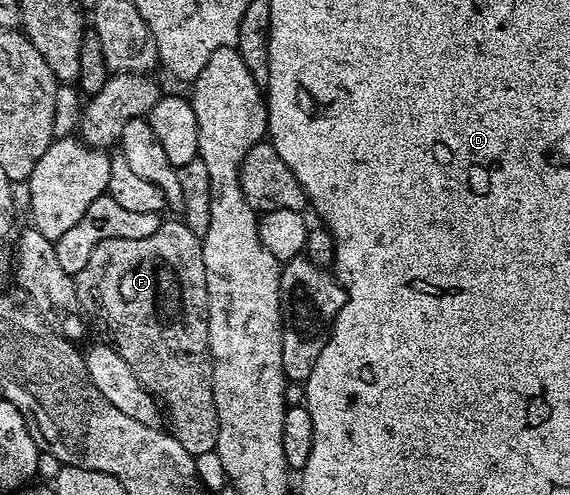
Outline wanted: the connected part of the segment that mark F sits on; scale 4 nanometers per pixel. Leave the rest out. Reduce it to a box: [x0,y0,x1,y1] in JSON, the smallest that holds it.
[75,221,219,457]

